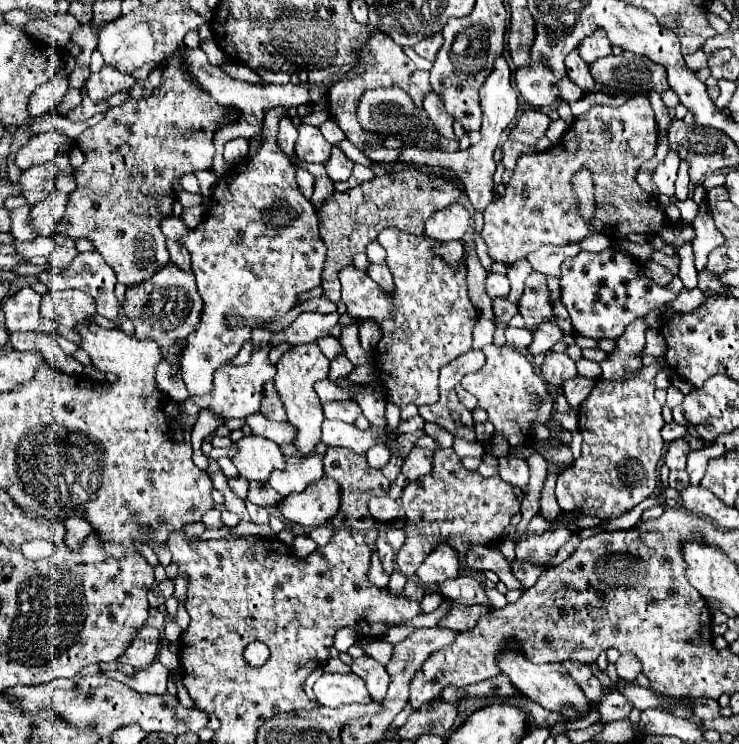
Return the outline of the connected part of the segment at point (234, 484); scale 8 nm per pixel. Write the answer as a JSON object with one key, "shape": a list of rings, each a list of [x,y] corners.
{"shape":[[[240,477],[240,479],[230,479],[228,485],[230,485],[230,489],[232,489],[240,499],[246,499],[246,493],[248,493],[248,481],[246,481],[244,477]]]}

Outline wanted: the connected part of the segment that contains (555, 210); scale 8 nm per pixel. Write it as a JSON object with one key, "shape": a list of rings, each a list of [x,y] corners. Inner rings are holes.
{"shape":[[[634,95],[618,109],[592,107],[586,115],[576,118],[556,147],[544,153],[522,153],[504,197],[494,199],[494,203],[484,209],[482,237],[492,261],[512,265],[542,245],[568,245],[592,235],[588,223],[576,215],[576,201],[570,191],[570,175],[578,171],[578,167],[592,167],[594,173],[598,205],[592,223],[594,233],[614,239],[628,237],[630,233],[662,233],[676,249],[692,241],[692,227],[686,225],[678,233],[670,231],[658,199],[636,185],[634,177],[638,167],[656,153],[656,137],[656,119],[648,95]],[[636,123],[644,123],[644,127],[634,129],[632,125]]]}

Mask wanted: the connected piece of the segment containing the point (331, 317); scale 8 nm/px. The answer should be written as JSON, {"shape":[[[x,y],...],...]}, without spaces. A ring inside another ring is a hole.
{"shape":[[[302,313],[292,325],[272,335],[272,345],[287,343],[289,345],[300,345],[312,343],[320,337],[330,335],[332,327],[338,323],[338,313]]]}

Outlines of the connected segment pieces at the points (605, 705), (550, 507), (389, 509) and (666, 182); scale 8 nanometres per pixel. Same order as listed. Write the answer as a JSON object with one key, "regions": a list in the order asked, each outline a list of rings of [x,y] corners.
{"regions":[[[[612,691],[610,695],[604,695],[602,703],[600,703],[600,713],[604,721],[618,721],[618,719],[626,719],[632,711],[632,703],[628,703],[628,699],[624,699],[622,693]]],[[[556,475],[546,477],[542,497],[540,497],[540,515],[548,521],[554,521],[560,515],[560,507],[558,507],[556,497],[554,497],[554,485],[556,485]]],[[[384,495],[384,497],[376,497],[370,499],[370,513],[376,521],[394,521],[400,517],[400,505],[398,501],[394,501],[392,497]]],[[[670,151],[666,155],[666,159],[654,169],[652,173],[652,183],[658,187],[658,191],[662,195],[674,195],[674,181],[676,181],[676,173],[678,173],[678,165],[680,159],[678,155],[674,155],[674,151]]]]}

